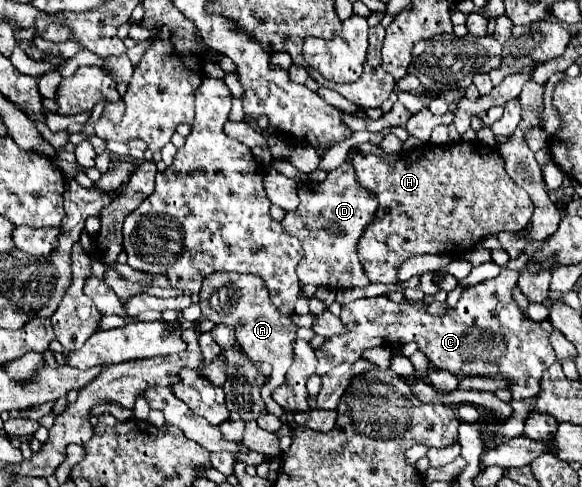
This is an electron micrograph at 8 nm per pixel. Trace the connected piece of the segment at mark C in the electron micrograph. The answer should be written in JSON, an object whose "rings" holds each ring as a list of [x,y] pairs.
{"rings":[[[504,268],[494,280],[486,280],[482,284],[464,288],[456,310],[448,310],[446,316],[430,316],[426,314],[420,306],[410,304],[408,300],[396,304],[388,298],[376,296],[376,298],[362,298],[362,300],[354,300],[346,306],[342,306],[342,322],[344,326],[350,330],[344,336],[334,336],[330,338],[322,348],[316,350],[318,356],[318,368],[316,374],[324,374],[328,370],[332,370],[334,366],[342,364],[342,362],[356,362],[362,358],[362,352],[366,348],[372,346],[388,346],[388,348],[396,348],[396,346],[404,346],[406,342],[416,342],[420,352],[438,368],[448,370],[452,374],[468,374],[468,376],[506,376],[510,378],[512,386],[510,392],[514,396],[514,400],[524,400],[530,396],[536,396],[540,390],[540,376],[544,374],[544,370],[548,370],[554,362],[556,362],[556,354],[554,348],[548,340],[550,332],[552,332],[552,324],[548,320],[544,322],[534,322],[530,318],[526,318],[522,314],[522,310],[518,308],[518,304],[512,298],[512,290],[516,288],[516,282],[520,278],[520,270],[510,270]]]}

